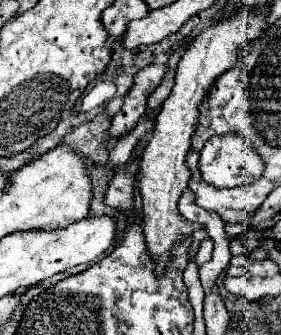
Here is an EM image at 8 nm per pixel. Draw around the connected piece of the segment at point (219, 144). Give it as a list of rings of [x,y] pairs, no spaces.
[[[227,133],[215,135],[205,143],[199,159],[199,169],[203,179],[215,187],[239,187],[261,179],[265,163],[249,139],[245,139],[241,133]]]

